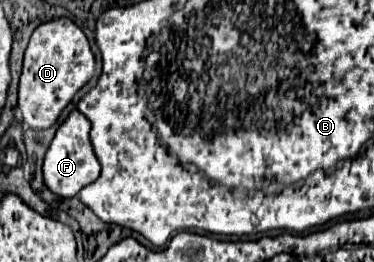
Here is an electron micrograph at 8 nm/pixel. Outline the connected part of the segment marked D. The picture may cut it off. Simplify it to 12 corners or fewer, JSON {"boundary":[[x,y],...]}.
{"boundary":[[72,19],[34,29],[18,109],[52,127],[94,77],[90,43]]}

